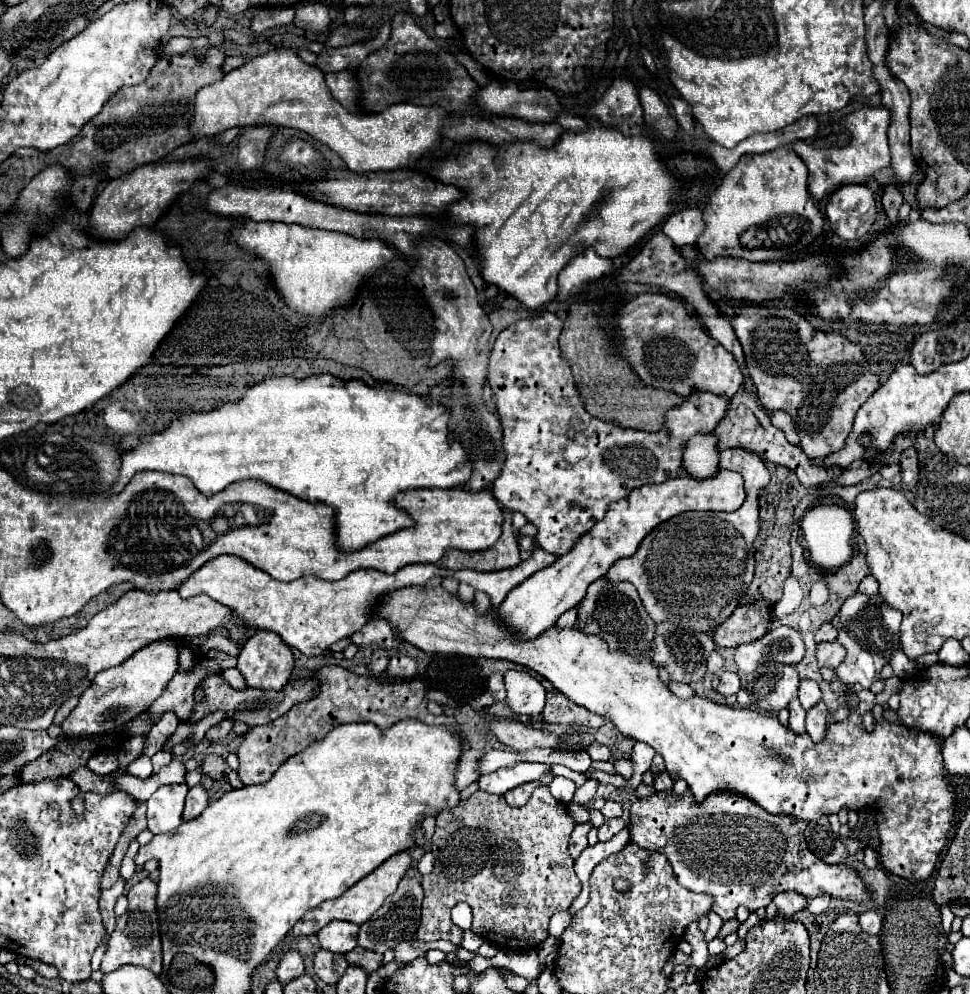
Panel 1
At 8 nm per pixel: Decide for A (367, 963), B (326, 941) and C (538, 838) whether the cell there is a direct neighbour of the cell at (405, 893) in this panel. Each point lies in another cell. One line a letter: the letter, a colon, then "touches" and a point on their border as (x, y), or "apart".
A: touches (369, 950)
B: touches (357, 935)
C: touches (421, 907)

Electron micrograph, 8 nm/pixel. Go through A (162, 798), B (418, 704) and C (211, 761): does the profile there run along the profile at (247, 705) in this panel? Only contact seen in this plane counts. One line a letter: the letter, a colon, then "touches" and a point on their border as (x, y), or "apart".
A: apart
B: touches (291, 707)
C: apart

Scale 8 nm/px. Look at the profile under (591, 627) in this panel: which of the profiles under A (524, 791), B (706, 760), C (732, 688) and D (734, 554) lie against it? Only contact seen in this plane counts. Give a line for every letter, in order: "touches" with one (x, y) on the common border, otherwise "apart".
A: apart
B: touches (607, 644)
C: apart
D: touches (637, 594)

